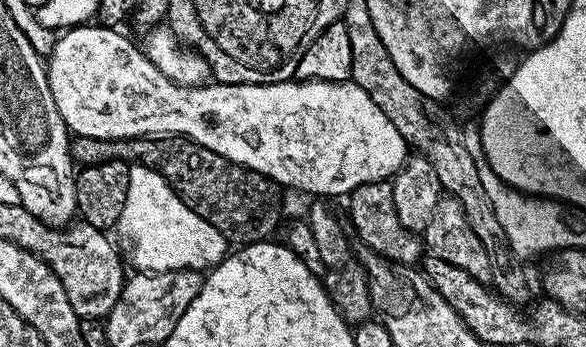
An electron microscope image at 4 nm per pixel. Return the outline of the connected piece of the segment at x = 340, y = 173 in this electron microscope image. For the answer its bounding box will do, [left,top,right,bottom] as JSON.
[46,25,410,197]

